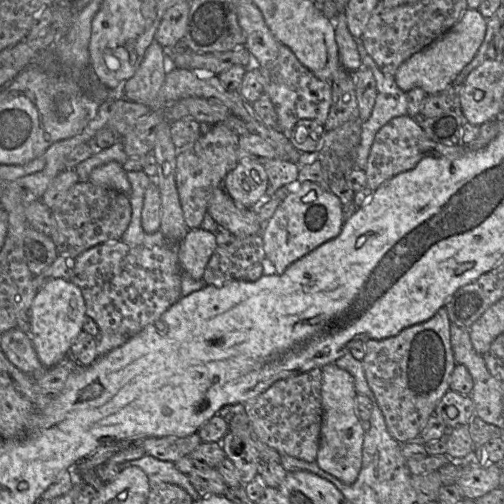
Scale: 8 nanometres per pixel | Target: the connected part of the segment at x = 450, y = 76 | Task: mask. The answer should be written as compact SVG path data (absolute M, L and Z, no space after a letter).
M468 8L449 31L399 66L394 74L397 86L405 93L419 87L427 95L434 95L444 90L472 61L484 40L486 29L487 19L478 9Z

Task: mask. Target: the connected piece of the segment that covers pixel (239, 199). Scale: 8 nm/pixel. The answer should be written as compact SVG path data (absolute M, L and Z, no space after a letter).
M244 157L225 175L222 185L236 203L256 207L265 198L267 182L264 166Z

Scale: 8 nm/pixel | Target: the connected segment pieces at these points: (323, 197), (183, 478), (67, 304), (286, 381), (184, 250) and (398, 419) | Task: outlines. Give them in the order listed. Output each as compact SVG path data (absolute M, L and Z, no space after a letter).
M310 181L299 183L299 188L279 203L261 231L265 258L273 264L276 274L283 274L290 264L340 234L344 224L342 206L331 191Z
M145 454L139 459L121 463L119 466L122 470L133 466L141 468L148 477L150 488L162 483L170 483L183 488L193 500L201 498L190 482L188 475L182 473L172 461L162 461Z
M52 279L37 291L29 312L33 346L41 364L51 368L68 356L71 345L83 331L86 304L81 289L71 280Z
M322 369L280 379L266 391L244 403L256 437L279 454L287 454L297 459L316 461L322 427Z
M202 228L189 229L177 246L181 271L194 279L202 279L206 264L217 246L213 232Z
M439 308L427 321L401 330L397 335L382 340L367 340L362 360L366 379L381 409L387 429L401 445L419 440L422 430L444 394L450 390L449 381L457 364L450 342L450 321L446 309Z

